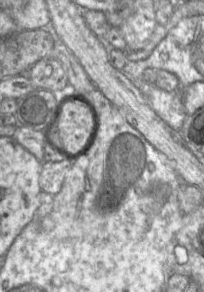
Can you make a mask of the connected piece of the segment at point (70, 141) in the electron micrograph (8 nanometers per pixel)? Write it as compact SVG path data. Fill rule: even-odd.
M66 103L58 121L61 144L70 152L81 150L90 139L94 130L94 118L89 109L82 103Z

